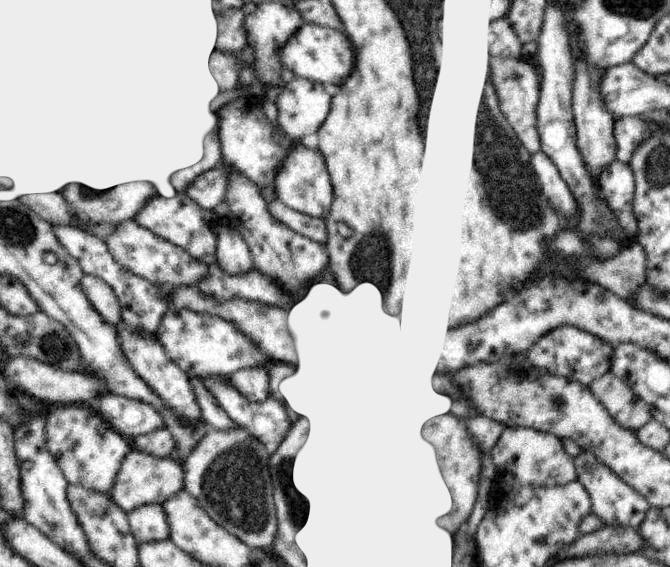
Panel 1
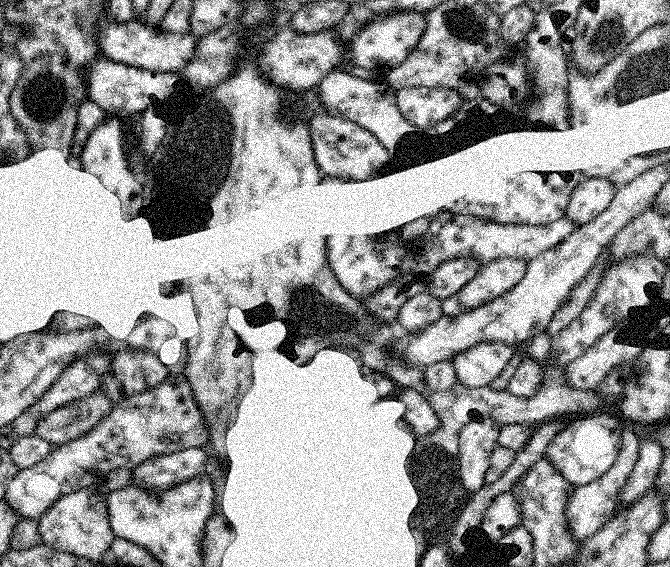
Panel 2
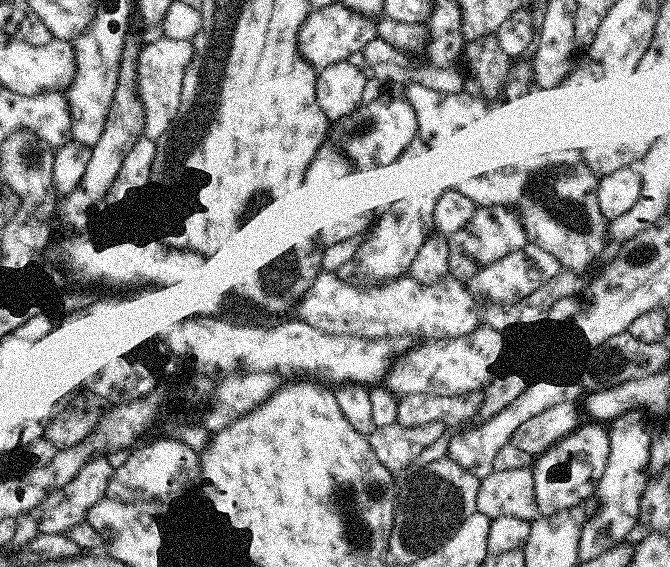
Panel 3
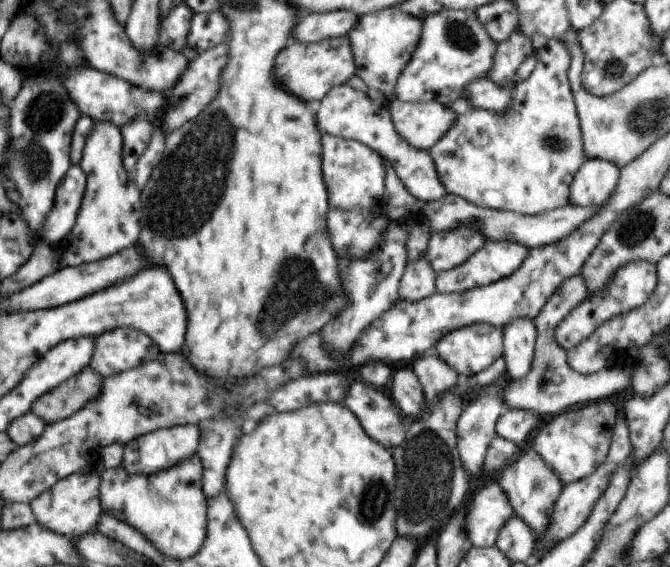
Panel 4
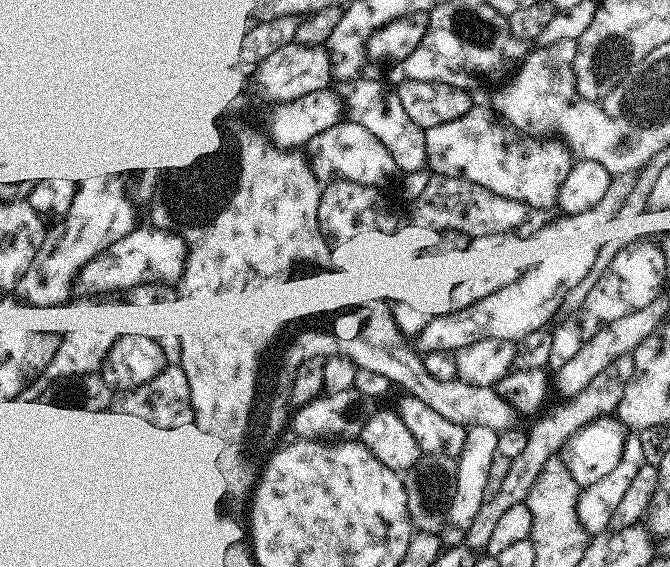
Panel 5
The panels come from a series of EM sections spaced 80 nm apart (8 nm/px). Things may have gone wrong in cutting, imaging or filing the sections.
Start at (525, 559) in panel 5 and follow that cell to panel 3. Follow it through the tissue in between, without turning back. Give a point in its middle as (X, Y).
(507, 534)

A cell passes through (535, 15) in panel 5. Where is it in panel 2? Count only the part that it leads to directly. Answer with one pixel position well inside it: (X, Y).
(516, 25)

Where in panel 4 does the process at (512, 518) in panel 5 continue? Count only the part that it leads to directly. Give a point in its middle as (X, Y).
(490, 510)

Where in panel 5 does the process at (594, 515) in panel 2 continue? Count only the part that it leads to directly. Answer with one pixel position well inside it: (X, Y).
(597, 503)

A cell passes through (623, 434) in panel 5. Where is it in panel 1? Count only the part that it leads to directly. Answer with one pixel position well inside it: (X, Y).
(88, 451)

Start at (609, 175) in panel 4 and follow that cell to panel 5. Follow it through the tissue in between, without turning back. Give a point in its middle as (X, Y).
(586, 185)

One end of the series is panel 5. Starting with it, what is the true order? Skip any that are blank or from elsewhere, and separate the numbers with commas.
5, 2, 4, 1, 3

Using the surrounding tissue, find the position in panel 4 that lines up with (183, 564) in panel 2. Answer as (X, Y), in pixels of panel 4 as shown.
(178, 538)

